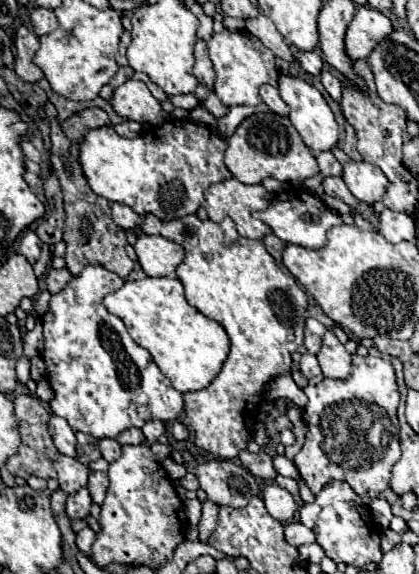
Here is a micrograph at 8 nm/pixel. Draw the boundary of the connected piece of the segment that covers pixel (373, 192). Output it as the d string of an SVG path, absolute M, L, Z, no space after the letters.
M349 162L345 164L343 180L349 188L349 192L365 202L365 204L375 204L383 198L387 190L387 176L381 172L381 168L365 162Z

